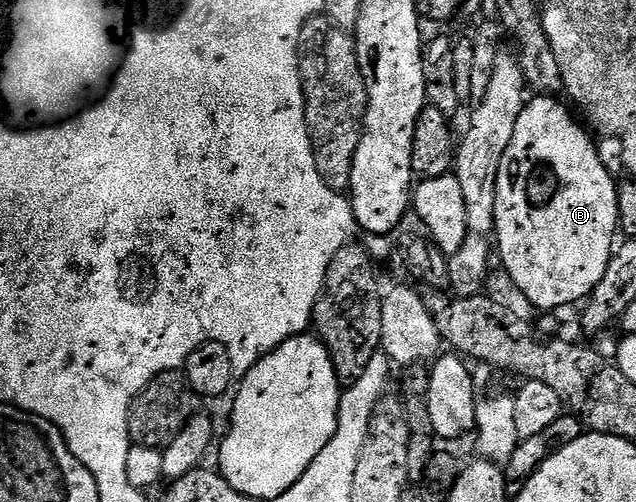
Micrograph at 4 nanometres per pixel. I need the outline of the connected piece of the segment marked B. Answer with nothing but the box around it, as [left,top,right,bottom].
[494,94,620,313]

